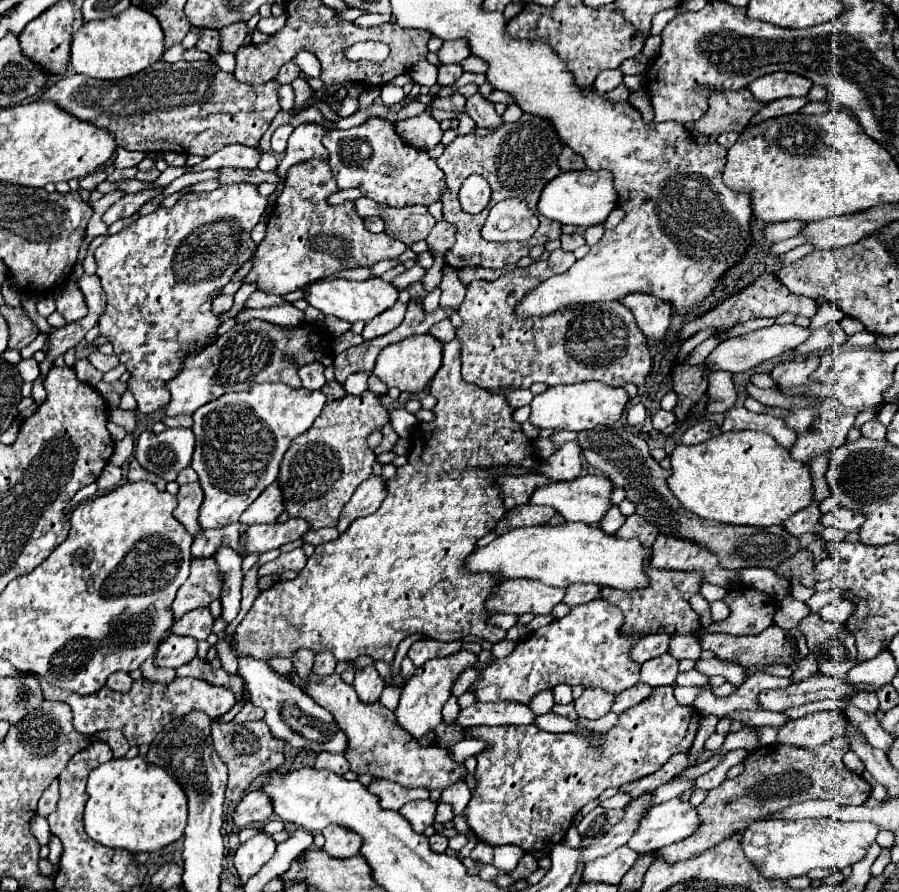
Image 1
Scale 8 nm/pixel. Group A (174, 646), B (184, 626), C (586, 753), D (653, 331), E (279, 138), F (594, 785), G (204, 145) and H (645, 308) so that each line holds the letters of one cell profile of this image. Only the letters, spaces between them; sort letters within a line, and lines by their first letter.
A
B
C F
D H
E
G

